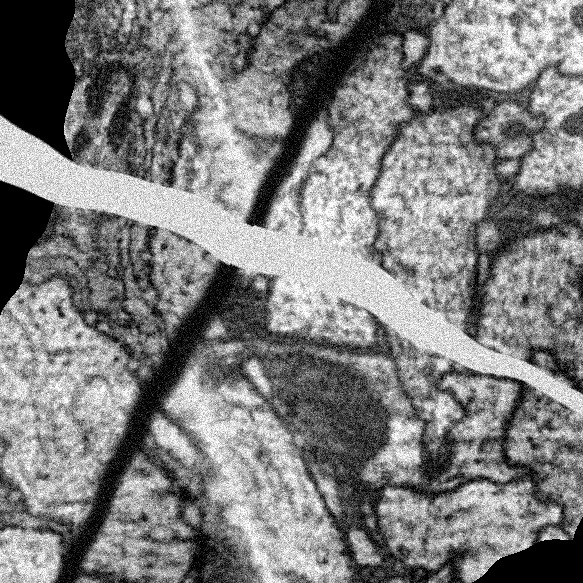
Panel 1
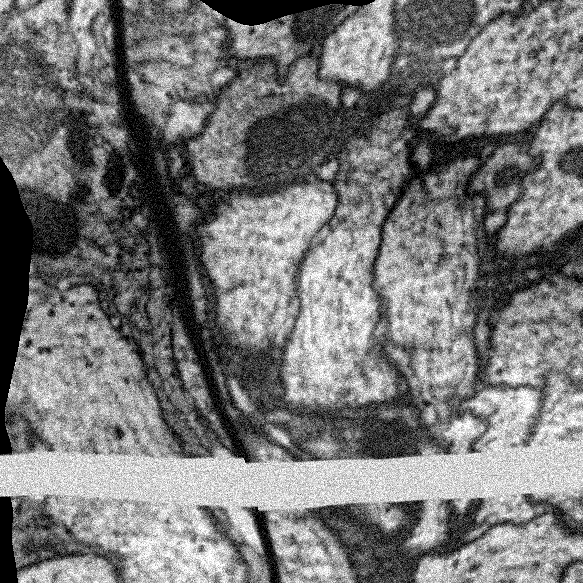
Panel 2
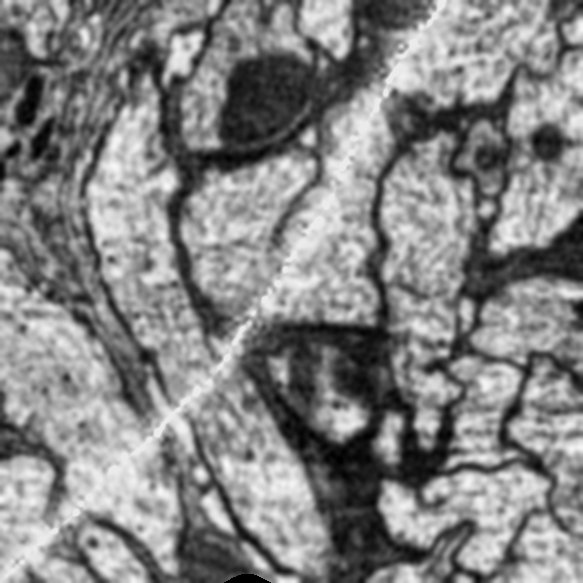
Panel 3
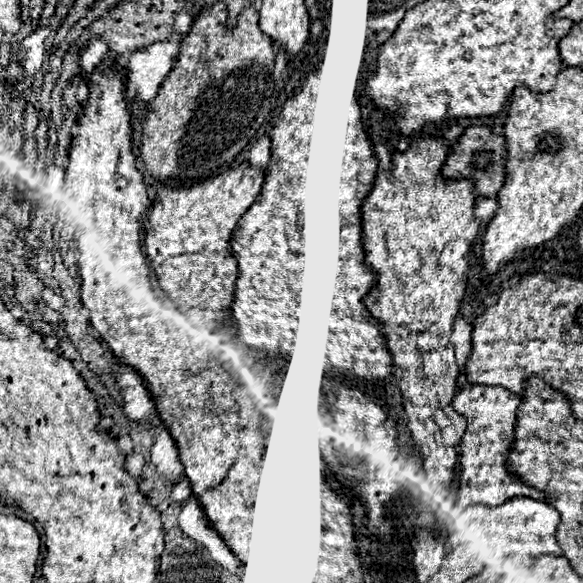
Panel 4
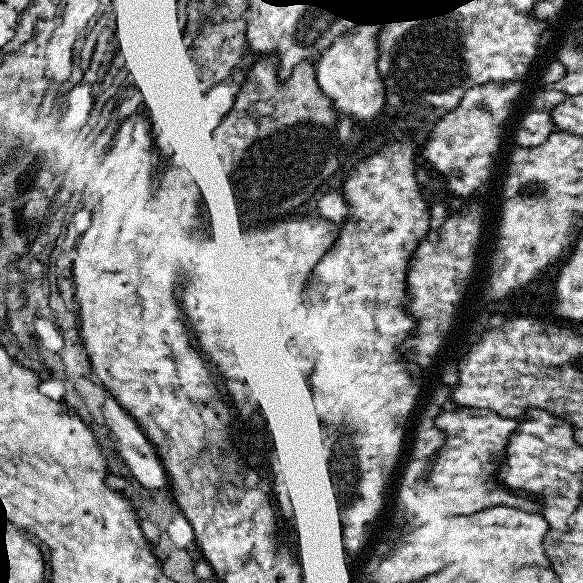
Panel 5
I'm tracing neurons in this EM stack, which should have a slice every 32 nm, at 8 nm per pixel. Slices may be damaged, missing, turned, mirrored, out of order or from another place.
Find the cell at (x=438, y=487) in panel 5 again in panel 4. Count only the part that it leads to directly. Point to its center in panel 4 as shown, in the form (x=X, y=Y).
(x=484, y=476)

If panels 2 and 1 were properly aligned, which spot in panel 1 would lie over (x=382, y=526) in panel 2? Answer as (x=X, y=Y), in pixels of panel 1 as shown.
(x=342, y=439)

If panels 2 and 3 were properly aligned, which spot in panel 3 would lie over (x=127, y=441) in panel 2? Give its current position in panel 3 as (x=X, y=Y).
(x=75, y=387)

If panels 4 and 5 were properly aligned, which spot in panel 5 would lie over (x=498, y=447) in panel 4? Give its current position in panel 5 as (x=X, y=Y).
(x=481, y=461)

